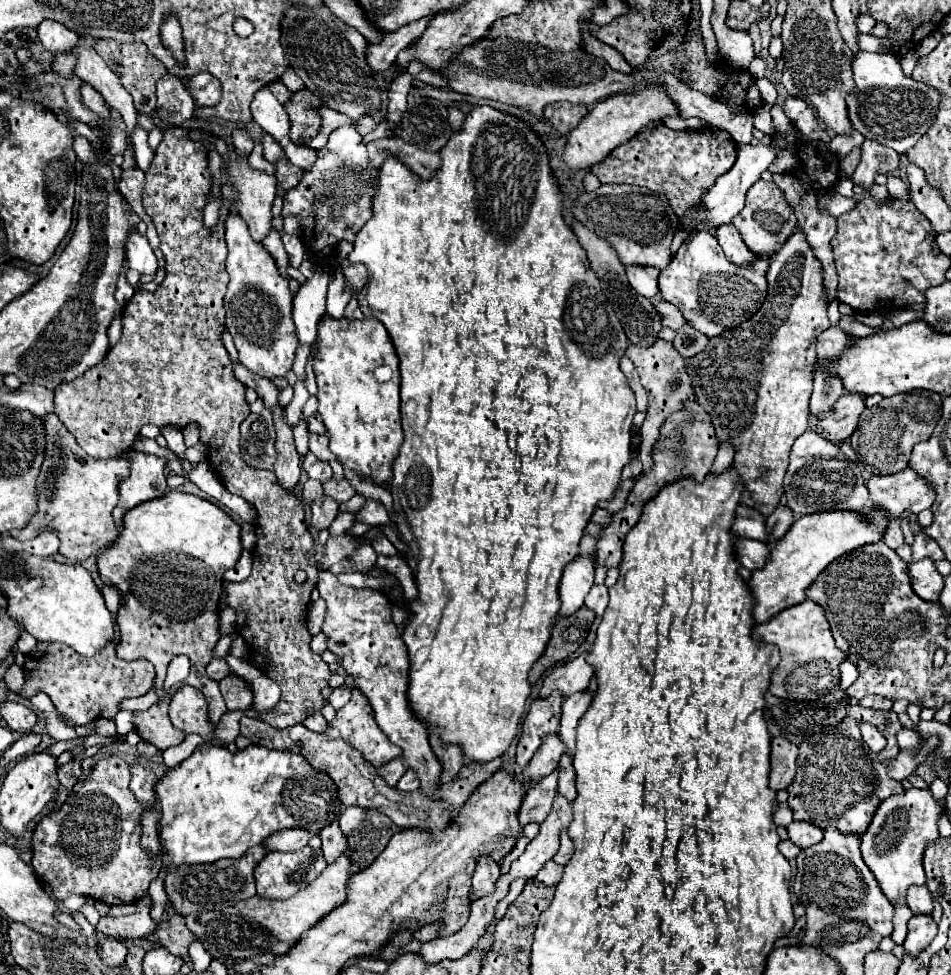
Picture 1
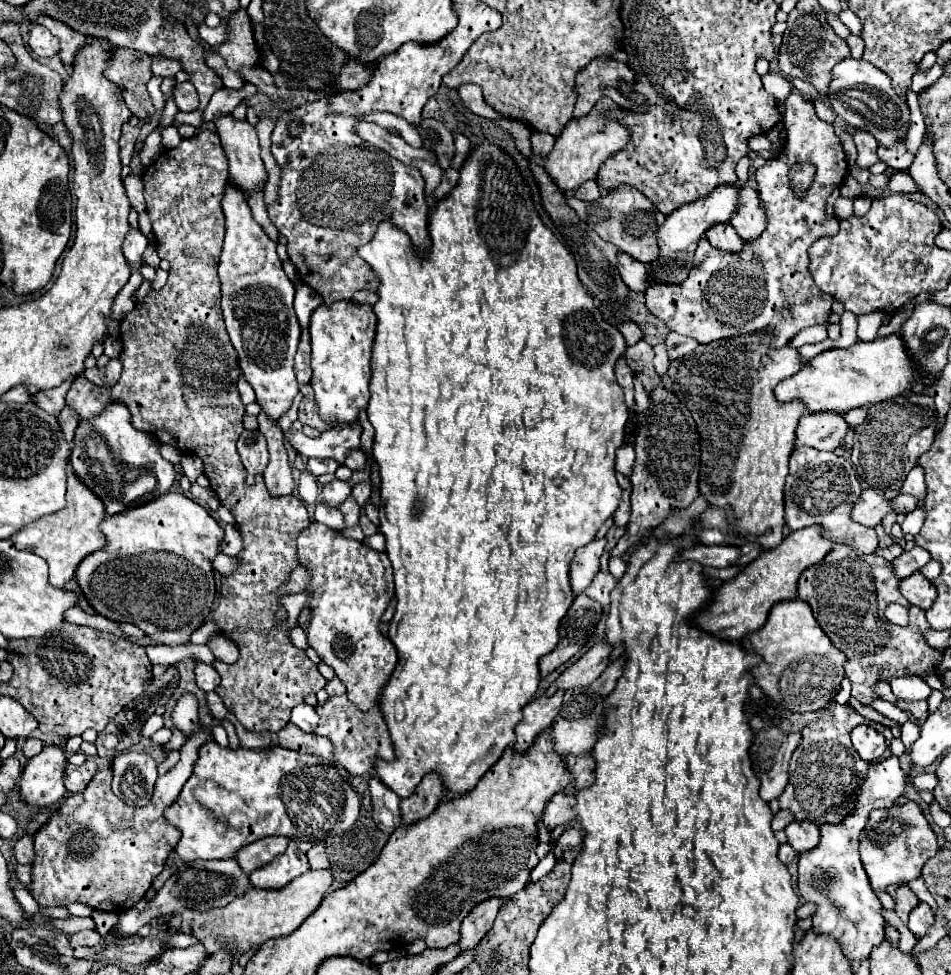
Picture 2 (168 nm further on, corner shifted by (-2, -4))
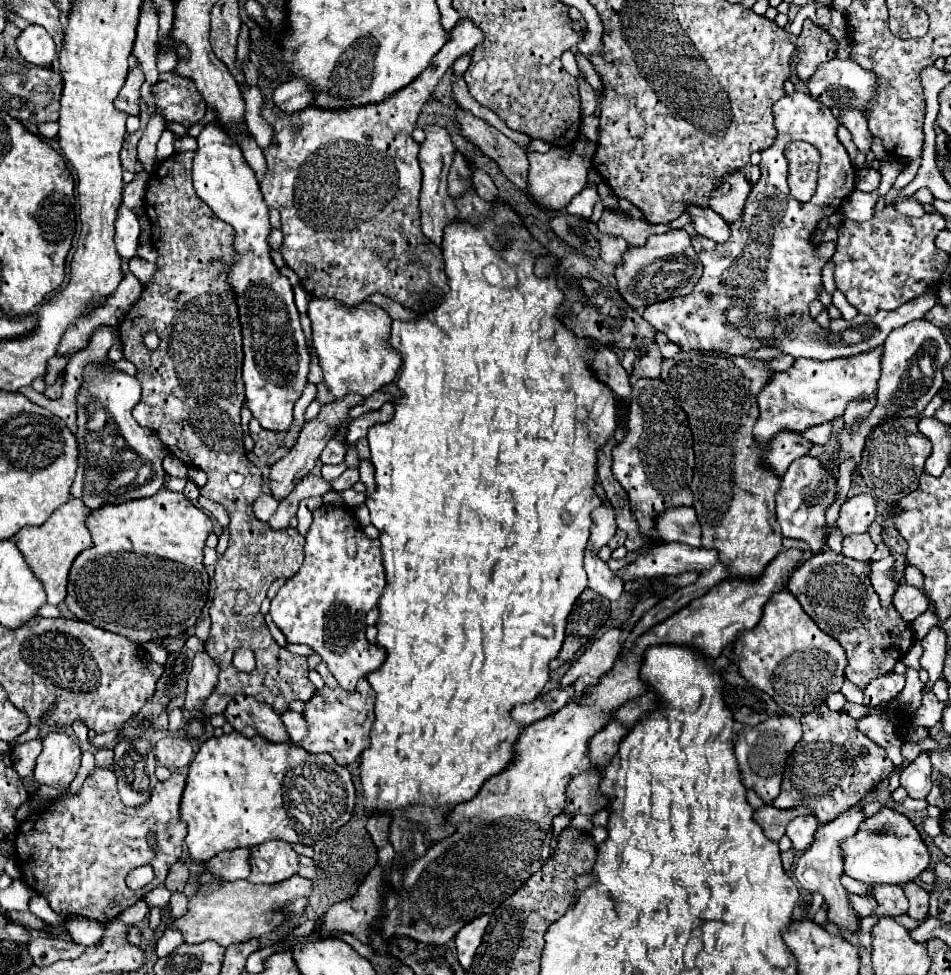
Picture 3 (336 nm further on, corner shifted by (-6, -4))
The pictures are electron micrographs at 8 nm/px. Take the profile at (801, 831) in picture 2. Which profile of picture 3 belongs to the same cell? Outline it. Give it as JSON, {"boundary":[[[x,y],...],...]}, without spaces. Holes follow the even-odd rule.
{"boundary":[[[798,816],[798,818],[794,818],[786,828],[786,836],[792,840],[792,848],[796,852],[808,850],[810,844],[814,842],[816,828],[818,828],[818,822],[816,822],[814,816]]]}

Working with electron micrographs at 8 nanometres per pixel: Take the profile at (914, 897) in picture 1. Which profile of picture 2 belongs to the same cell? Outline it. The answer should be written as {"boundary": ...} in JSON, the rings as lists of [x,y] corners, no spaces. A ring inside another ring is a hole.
{"boundary":[[[900,886],[900,888],[896,888],[894,908],[896,908],[896,914],[902,918],[904,924],[906,924],[906,920],[908,920],[910,910],[916,908],[916,904],[918,904],[918,898],[916,898],[916,894],[914,894],[908,886]]]}

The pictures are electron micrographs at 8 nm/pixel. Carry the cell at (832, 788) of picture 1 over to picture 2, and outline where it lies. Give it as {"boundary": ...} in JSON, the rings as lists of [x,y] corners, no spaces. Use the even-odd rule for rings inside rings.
{"boundary":[[[830,702],[828,706],[824,706],[824,710],[820,712],[820,720],[814,720],[812,724],[802,728],[802,740],[796,746],[790,760],[790,768],[788,768],[788,774],[790,774],[788,786],[778,798],[780,808],[788,808],[796,816],[796,820],[808,820],[818,826],[830,824],[830,822],[836,824],[850,814],[856,802],[856,794],[860,792],[860,786],[864,782],[864,778],[856,774],[858,754],[850,742],[852,728],[860,724],[868,724],[880,730],[886,738],[886,744],[892,740],[890,728],[876,724],[872,720],[866,720],[850,704],[840,706],[836,702]]]}

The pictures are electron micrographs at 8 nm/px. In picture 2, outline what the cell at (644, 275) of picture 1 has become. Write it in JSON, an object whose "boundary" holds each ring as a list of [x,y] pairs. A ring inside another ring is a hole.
{"boundary":[[[618,252],[618,272],[624,280],[624,284],[634,290],[634,292],[644,292],[648,288],[648,280],[646,280],[646,266],[638,260],[634,260],[632,256]]]}

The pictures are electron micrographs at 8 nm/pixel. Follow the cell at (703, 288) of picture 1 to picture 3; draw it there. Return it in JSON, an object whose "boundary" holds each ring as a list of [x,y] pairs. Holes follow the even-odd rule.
{"boundary":[[[794,92],[790,96],[782,96],[774,104],[772,112],[774,112],[778,136],[776,136],[774,144],[768,150],[762,152],[762,162],[760,162],[762,176],[750,190],[750,196],[748,196],[746,206],[744,206],[744,220],[740,224],[730,224],[732,236],[730,236],[728,244],[714,244],[712,240],[708,240],[700,234],[694,234],[692,246],[698,250],[698,258],[704,266],[704,274],[698,280],[696,288],[688,296],[672,298],[672,304],[670,304],[670,300],[654,302],[644,310],[644,320],[648,320],[658,332],[664,332],[682,350],[716,350],[716,352],[728,352],[728,354],[742,354],[744,356],[752,350],[770,346],[770,342],[776,340],[774,336],[766,336],[766,338],[742,336],[740,330],[732,322],[728,322],[726,310],[730,306],[754,308],[758,316],[766,316],[768,320],[772,320],[776,324],[778,324],[780,318],[790,318],[790,316],[796,318],[798,322],[814,320],[810,316],[810,302],[818,300],[818,296],[824,288],[822,286],[822,268],[832,258],[836,244],[824,242],[820,246],[814,246],[812,232],[816,230],[818,222],[824,216],[832,216],[842,206],[846,196],[852,192],[852,172],[854,170],[852,170],[852,162],[848,158],[846,148],[836,138],[838,120],[832,116],[828,106],[814,100],[808,92]],[[796,140],[810,142],[812,146],[818,148],[818,152],[822,156],[820,174],[818,174],[818,188],[816,188],[816,194],[812,196],[812,200],[806,202],[806,204],[794,200],[790,196],[790,190],[788,190],[788,184],[786,184],[788,160],[784,156],[784,148],[790,142],[796,142]]]}

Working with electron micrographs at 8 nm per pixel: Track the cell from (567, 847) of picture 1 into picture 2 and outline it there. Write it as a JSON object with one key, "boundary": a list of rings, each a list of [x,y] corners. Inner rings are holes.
{"boundary":[[[568,828],[568,830],[558,838],[558,844],[556,844],[556,848],[554,848],[554,856],[560,858],[564,850],[574,848],[574,846],[580,846],[580,844],[582,844],[580,830],[578,830],[578,828]]]}

